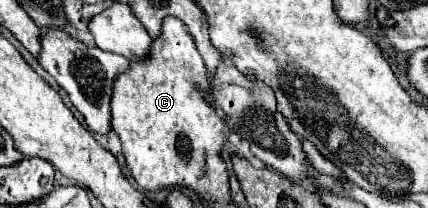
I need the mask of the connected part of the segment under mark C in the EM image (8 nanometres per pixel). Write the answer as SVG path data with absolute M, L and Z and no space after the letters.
M165 18L161 36L151 42L151 52L145 58L129 62L125 74L115 76L111 128L121 140L127 170L141 188L157 190L175 184L195 188L207 168L209 176L227 176L227 166L219 158L219 150L233 130L203 98L201 90L207 88L205 62L179 18Z

